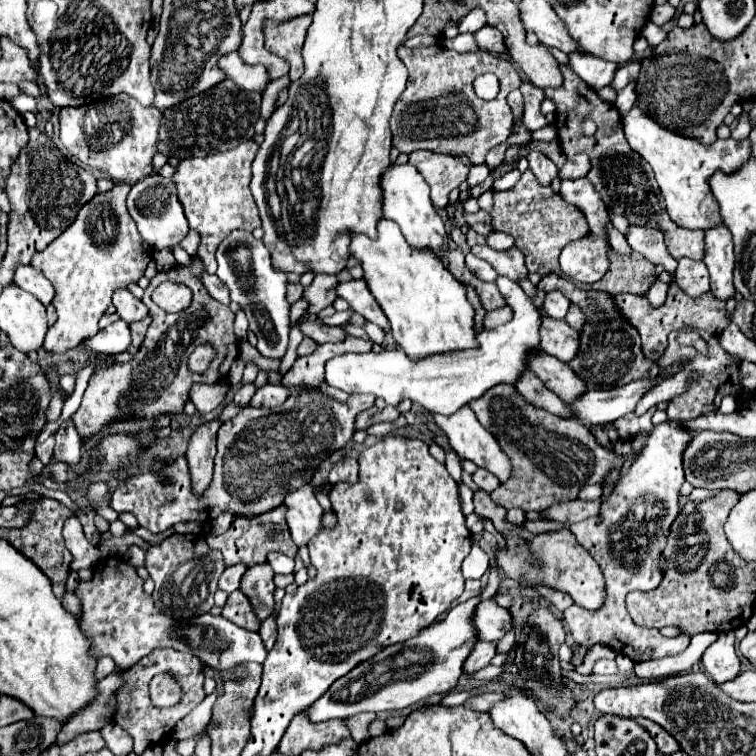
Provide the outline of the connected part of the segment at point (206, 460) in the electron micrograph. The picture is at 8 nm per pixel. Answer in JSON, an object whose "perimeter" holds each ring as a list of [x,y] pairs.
{"perimeter":[[[217,419],[203,423],[191,437],[185,459],[191,475],[191,489],[195,493],[203,493],[213,477],[213,457],[215,457],[215,435],[221,423]]]}

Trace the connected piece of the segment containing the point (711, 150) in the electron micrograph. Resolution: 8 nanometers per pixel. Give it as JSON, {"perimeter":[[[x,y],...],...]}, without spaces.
{"perimeter":[[[633,105],[627,113],[623,113],[621,119],[623,119],[623,133],[627,143],[635,153],[639,153],[651,165],[655,173],[655,179],[667,203],[669,217],[677,225],[687,229],[709,229],[719,225],[721,223],[719,205],[709,189],[709,177],[717,169],[725,173],[739,169],[741,163],[751,157],[749,139],[739,143],[733,137],[729,137],[729,139],[717,139],[713,145],[701,145],[691,137],[681,137],[681,133],[673,133],[657,125],[657,121],[645,117],[645,113],[637,109],[637,105]]]}

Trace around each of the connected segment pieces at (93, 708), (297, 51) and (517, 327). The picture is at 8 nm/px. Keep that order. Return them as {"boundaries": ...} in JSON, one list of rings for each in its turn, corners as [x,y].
{"boundaries":[[[[113,671],[111,675],[107,675],[105,679],[101,679],[97,683],[97,695],[95,695],[95,699],[85,707],[85,711],[79,709],[73,717],[69,717],[63,723],[61,733],[57,735],[55,745],[65,745],[65,741],[77,737],[77,733],[97,731],[103,725],[107,725],[113,719],[115,691],[117,691],[117,687],[121,687],[119,671]]],[[[311,15],[293,17],[289,21],[265,21],[265,49],[283,57],[289,65],[289,79],[297,81],[304,72],[301,47],[305,39],[305,31],[311,23]]],[[[497,277],[499,293],[513,309],[513,319],[497,329],[481,331],[477,335],[477,349],[465,349],[457,353],[435,353],[421,361],[409,361],[403,349],[383,349],[379,353],[343,353],[327,361],[325,381],[347,393],[369,393],[385,399],[387,405],[397,407],[403,399],[411,399],[423,405],[427,411],[451,415],[469,401],[481,397],[497,383],[515,383],[523,369],[527,369],[527,355],[539,349],[539,325],[541,313],[535,309],[523,289],[509,281],[509,277]]]]}

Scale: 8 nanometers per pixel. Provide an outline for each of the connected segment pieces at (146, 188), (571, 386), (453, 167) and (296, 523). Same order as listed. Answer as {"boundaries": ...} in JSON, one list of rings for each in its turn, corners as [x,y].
{"boundaries":[[[[153,173],[141,181],[137,181],[127,197],[127,209],[133,221],[137,223],[137,229],[143,237],[143,241],[153,249],[173,249],[189,231],[189,223],[185,221],[185,211],[181,209],[181,201],[177,197],[177,185],[173,185],[171,179]]],[[[543,351],[529,361],[529,369],[543,381],[543,385],[559,395],[565,403],[577,399],[585,393],[585,383],[571,371],[571,367]]],[[[413,151],[409,155],[409,163],[415,165],[429,183],[431,201],[437,209],[443,209],[447,205],[449,193],[459,187],[469,173],[469,167],[455,161],[453,157],[429,151]]],[[[303,485],[285,497],[287,525],[297,547],[307,545],[323,529],[323,507],[315,499],[313,487]]]]}

